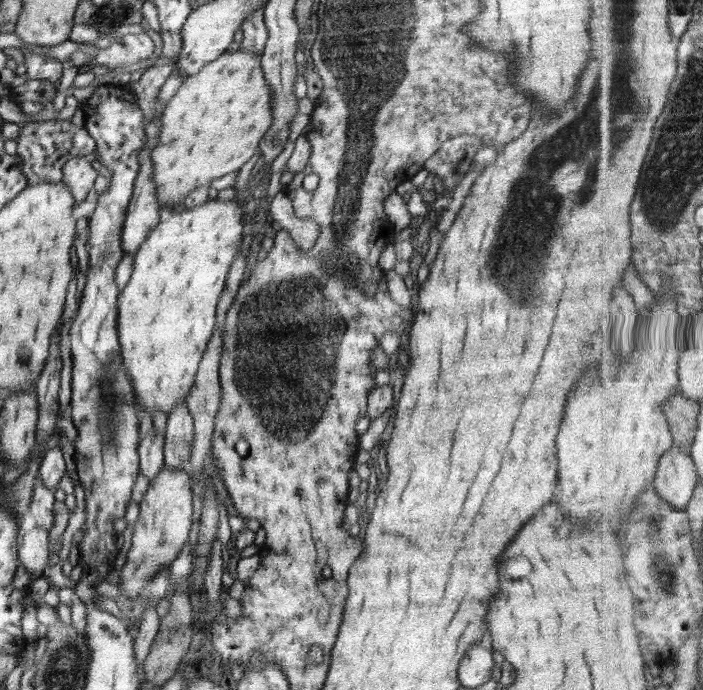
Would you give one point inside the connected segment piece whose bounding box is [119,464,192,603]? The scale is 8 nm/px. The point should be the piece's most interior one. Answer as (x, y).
(165, 517)

